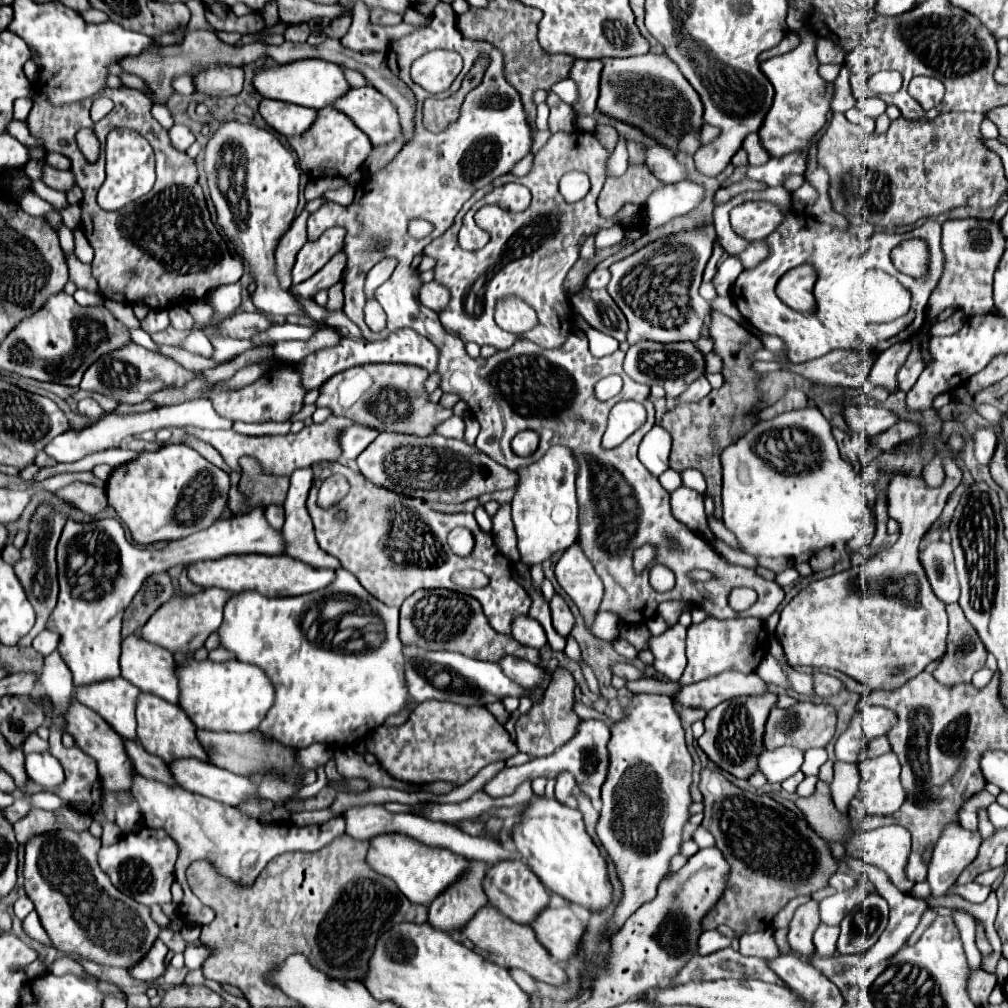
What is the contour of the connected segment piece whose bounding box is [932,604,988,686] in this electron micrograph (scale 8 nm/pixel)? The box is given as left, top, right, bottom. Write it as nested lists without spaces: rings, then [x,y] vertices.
[[[948,604],[946,612],[950,620],[948,646],[932,676],[944,686],[954,686],[972,680],[972,674],[984,666],[988,650],[958,604]]]

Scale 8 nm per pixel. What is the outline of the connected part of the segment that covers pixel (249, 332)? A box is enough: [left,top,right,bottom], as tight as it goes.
[219,312,272,340]

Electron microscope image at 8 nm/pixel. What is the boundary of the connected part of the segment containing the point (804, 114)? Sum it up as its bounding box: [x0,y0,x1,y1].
[760,32,834,156]

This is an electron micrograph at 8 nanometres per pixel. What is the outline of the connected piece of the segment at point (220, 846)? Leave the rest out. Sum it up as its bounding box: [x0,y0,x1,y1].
[130,772,344,924]

